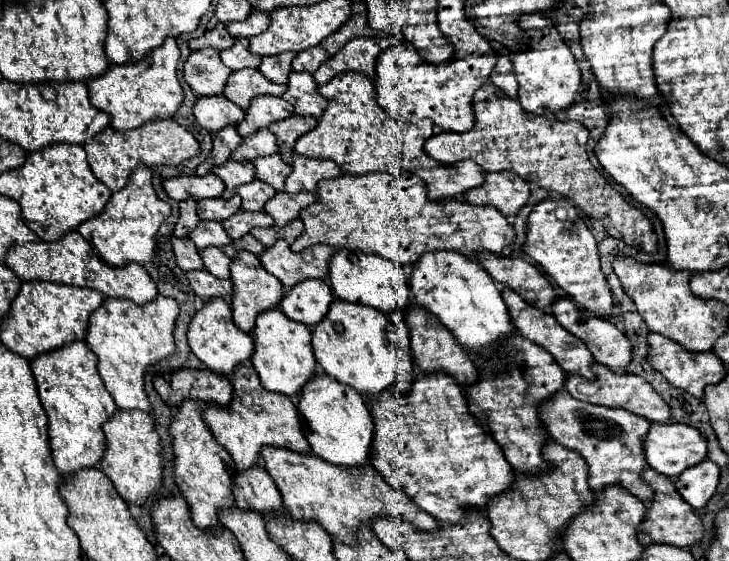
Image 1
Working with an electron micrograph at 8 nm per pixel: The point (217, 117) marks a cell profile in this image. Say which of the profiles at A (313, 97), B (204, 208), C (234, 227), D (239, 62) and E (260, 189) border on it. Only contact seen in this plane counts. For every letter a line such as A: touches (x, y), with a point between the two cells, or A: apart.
A: apart
B: apart
C: apart
D: apart
E: apart

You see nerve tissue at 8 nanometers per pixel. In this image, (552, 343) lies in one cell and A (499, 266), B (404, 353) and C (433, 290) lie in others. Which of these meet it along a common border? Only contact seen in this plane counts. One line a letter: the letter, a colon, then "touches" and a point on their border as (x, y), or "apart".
A: touches (524, 299)
B: apart
C: touches (507, 309)

